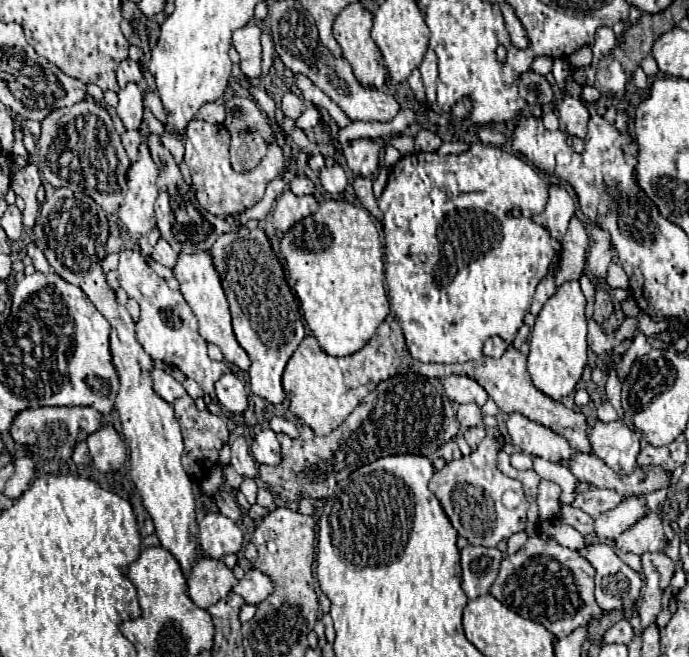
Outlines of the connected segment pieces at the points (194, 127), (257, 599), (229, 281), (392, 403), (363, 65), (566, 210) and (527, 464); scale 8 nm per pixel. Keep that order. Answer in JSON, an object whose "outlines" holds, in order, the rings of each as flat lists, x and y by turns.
{"outlines":[[[194,119,186,127,184,161,192,171,192,187,196,191,196,199,198,199,200,207,212,215,232,215,232,213,242,213,244,209,252,207,254,203,258,203,264,197,266,185,272,179,282,177,282,173,286,169,286,157,284,157,282,149,276,143,272,143,268,147,268,153,262,159,262,163,254,171,240,175,230,167,228,145,230,145,230,135,224,125,212,125,202,119]],[[250,569,250,571,246,571,244,579,240,579,236,583,236,587,232,591,242,595,246,603,258,605,274,591,274,581,266,573,258,571,258,569]],[[246,225,236,231,222,233,212,245,210,257,218,269,222,289,230,303,236,339,252,361,248,371,252,393,274,405,284,403,286,391,282,389,282,373,306,331,296,297,284,279,282,265,274,255,266,233,260,227,248,229]],[[416,373,394,375,378,383,378,387,370,391,330,435,318,437,308,425,298,427,298,439,278,433,282,461,276,467,260,465,258,473,268,489,286,501,298,501,300,497,322,499,334,491,340,479,346,479,354,469,380,457,414,453,432,459,438,447,456,437,458,429,460,425,452,401,446,397,438,379,428,379]],[[358,1,346,5,342,9,342,13,334,21,334,37,336,37,338,45,342,47,342,57,352,65,352,71,354,71,356,79,364,87,376,87,376,89,380,89,384,85,386,71,380,67,380,61,378,61,380,53,378,53,376,43,370,37,370,29,372,29,372,13,368,9,364,9]],[[550,185,548,195,550,197,544,213,533,216,532,220,538,216,538,223,544,225,552,233,552,237,560,241,568,229,568,221,574,217,574,211,576,211,574,199,562,185]],[[514,453,510,463,514,469,532,469,532,457,526,453]]]}

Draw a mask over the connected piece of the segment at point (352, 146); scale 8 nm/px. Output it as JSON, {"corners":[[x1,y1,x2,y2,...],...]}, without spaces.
{"corners":[[356,139,350,141,346,147,342,147,342,155,346,159,346,165,362,177,372,177,378,171,378,155,380,155,380,143,372,139]]}

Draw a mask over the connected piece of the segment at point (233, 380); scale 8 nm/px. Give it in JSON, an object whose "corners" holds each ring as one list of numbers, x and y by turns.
{"corners":[[224,373,216,381,216,397,222,407,230,413,244,413,248,407,248,397,244,391,244,383,234,373]]}

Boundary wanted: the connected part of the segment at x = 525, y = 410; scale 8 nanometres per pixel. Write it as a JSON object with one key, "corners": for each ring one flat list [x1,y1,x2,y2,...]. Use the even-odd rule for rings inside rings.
{"corners":[[508,347,506,353,498,359,494,357,480,357,478,361,468,361,464,365,454,365,454,373,458,375,466,375,476,379,488,393,490,399,494,399,494,403,498,405,498,409,506,415,510,413,520,413,524,417,528,417,530,421,536,421,548,429,552,429,554,433,566,437,570,441,570,445,580,451,580,453,590,453,590,441,586,437,586,417,578,411,572,411,568,407,564,407,560,401,554,401,550,397,546,397,544,393,540,393,526,371,526,355,516,349,516,347]]}

